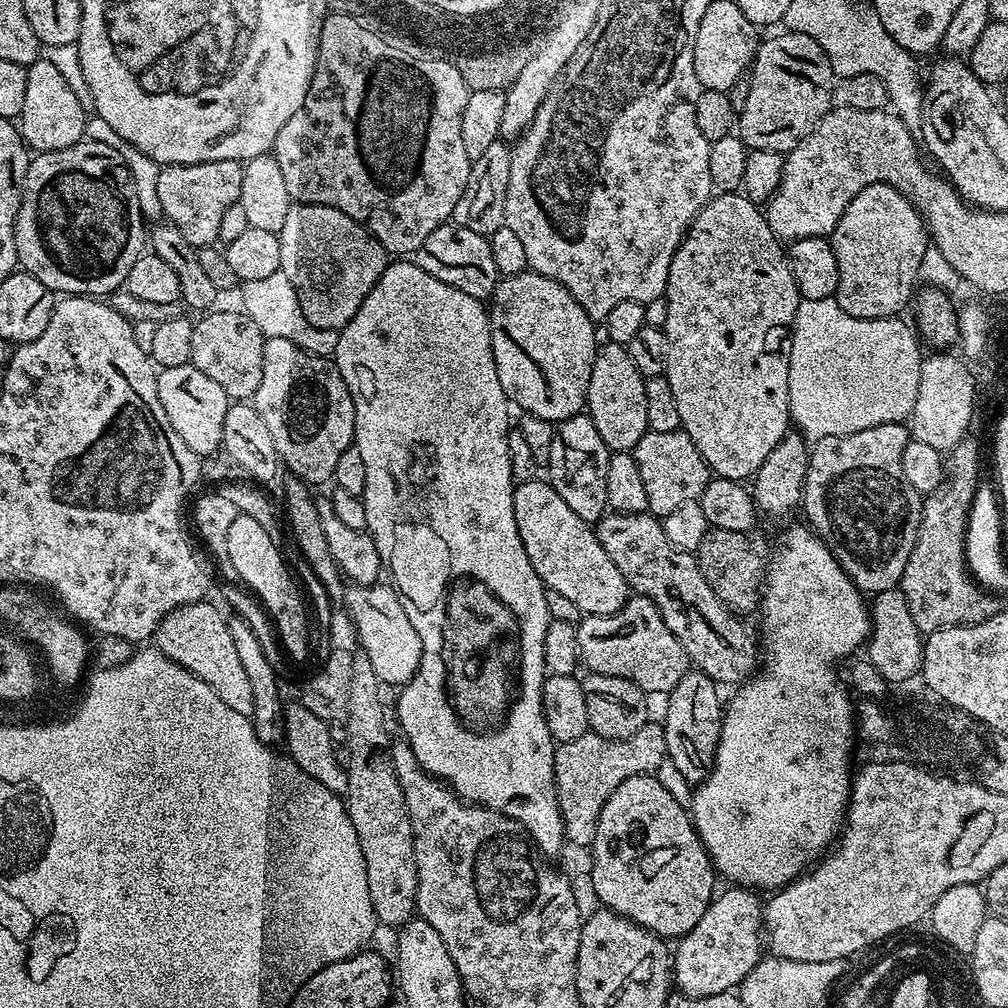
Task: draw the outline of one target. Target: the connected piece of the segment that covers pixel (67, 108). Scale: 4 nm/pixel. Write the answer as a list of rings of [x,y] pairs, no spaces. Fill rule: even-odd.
[[[43,58],[27,65],[26,98],[22,114],[18,118],[20,136],[33,153],[66,150],[78,141],[85,139],[84,131],[88,125],[89,113],[84,113],[81,93],[70,88],[70,82],[62,78],[60,71]]]

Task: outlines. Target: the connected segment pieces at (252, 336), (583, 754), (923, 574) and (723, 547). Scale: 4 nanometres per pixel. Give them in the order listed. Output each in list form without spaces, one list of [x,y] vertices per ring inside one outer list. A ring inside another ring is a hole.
[[[209,311],[201,315],[192,325],[190,362],[206,378],[211,378],[226,390],[229,401],[248,402],[253,399],[262,382],[265,337],[258,326],[243,311]]]
[[[649,722],[630,738],[611,740],[588,731],[582,738],[574,738],[565,744],[557,743],[554,754],[554,782],[556,797],[562,814],[564,838],[569,845],[587,849],[592,843],[602,806],[631,776],[654,774],[666,759],[664,750],[664,725]]]
[[[972,434],[962,437],[956,446],[943,457],[944,477],[932,492],[923,497],[920,505],[920,529],[914,542],[914,550],[910,550],[910,558],[906,562],[906,570],[902,570],[902,578],[898,585],[906,598],[906,606],[910,606],[910,618],[914,618],[914,626],[922,634],[937,632],[943,628],[953,628],[959,624],[977,624],[986,618],[994,618],[994,614],[1005,611],[1006,604],[999,595],[985,590],[977,583],[969,572],[967,558],[964,553],[964,536],[967,533],[968,512],[974,502],[976,488],[982,483],[980,477],[980,444]]]
[[[709,527],[706,538],[702,538],[694,553],[702,578],[706,578],[706,586],[737,614],[757,611],[766,580],[766,564],[763,559],[760,561],[760,552],[752,545],[752,538],[747,532]]]

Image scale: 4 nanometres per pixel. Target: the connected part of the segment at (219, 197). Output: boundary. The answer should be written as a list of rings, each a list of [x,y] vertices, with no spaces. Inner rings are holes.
[[[238,160],[163,165],[158,174],[158,202],[162,202],[163,219],[173,224],[192,248],[213,247],[226,209],[237,203],[241,193],[243,170],[244,164]]]

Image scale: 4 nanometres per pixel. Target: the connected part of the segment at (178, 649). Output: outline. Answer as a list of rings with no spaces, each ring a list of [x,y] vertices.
[[[207,599],[196,604],[178,606],[167,612],[154,633],[155,647],[160,649],[174,662],[190,674],[202,678],[226,706],[238,710],[238,714],[251,717],[254,710],[254,696],[250,691],[250,681],[246,679],[246,669],[238,659],[238,650],[234,647],[234,638],[230,638],[228,620]]]

